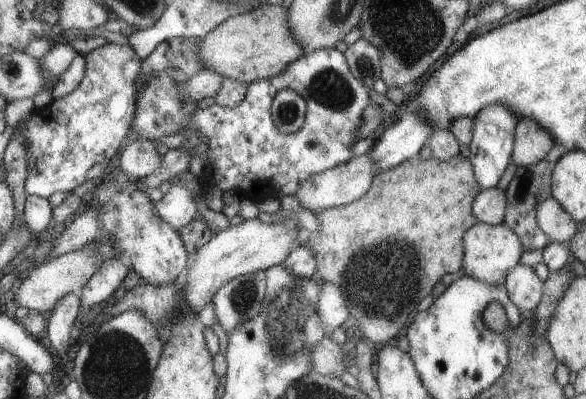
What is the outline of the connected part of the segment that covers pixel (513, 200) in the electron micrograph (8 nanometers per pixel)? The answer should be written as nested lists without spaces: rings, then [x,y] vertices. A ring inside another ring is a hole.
[[[539,160],[529,167],[516,167],[512,179],[504,190],[507,204],[504,224],[513,233],[517,233],[524,251],[540,251],[550,242],[549,236],[538,227],[536,214],[541,202],[552,195],[552,172],[553,164],[546,160]]]

